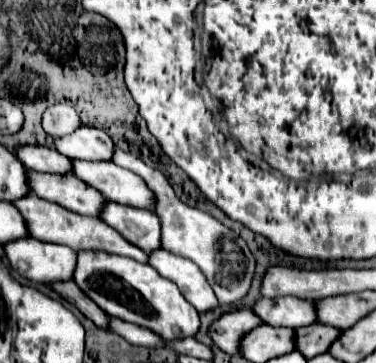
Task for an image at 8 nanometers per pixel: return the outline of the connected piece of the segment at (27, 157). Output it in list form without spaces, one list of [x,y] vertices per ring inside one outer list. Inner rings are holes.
[[[20,145],[16,147],[16,157],[28,165],[30,171],[40,171],[40,173],[70,173],[72,171],[72,161],[64,155],[60,155],[56,149],[50,147],[40,147],[40,145]]]

